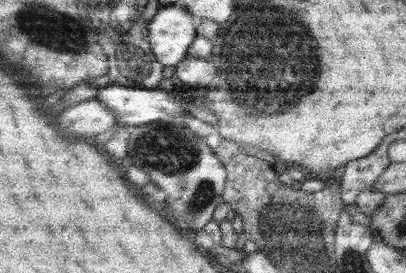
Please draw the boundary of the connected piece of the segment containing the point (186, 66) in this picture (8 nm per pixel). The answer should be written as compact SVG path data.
M196 57L184 58L175 67L176 77L192 87L214 87L218 83L218 73L210 61L196 59Z

